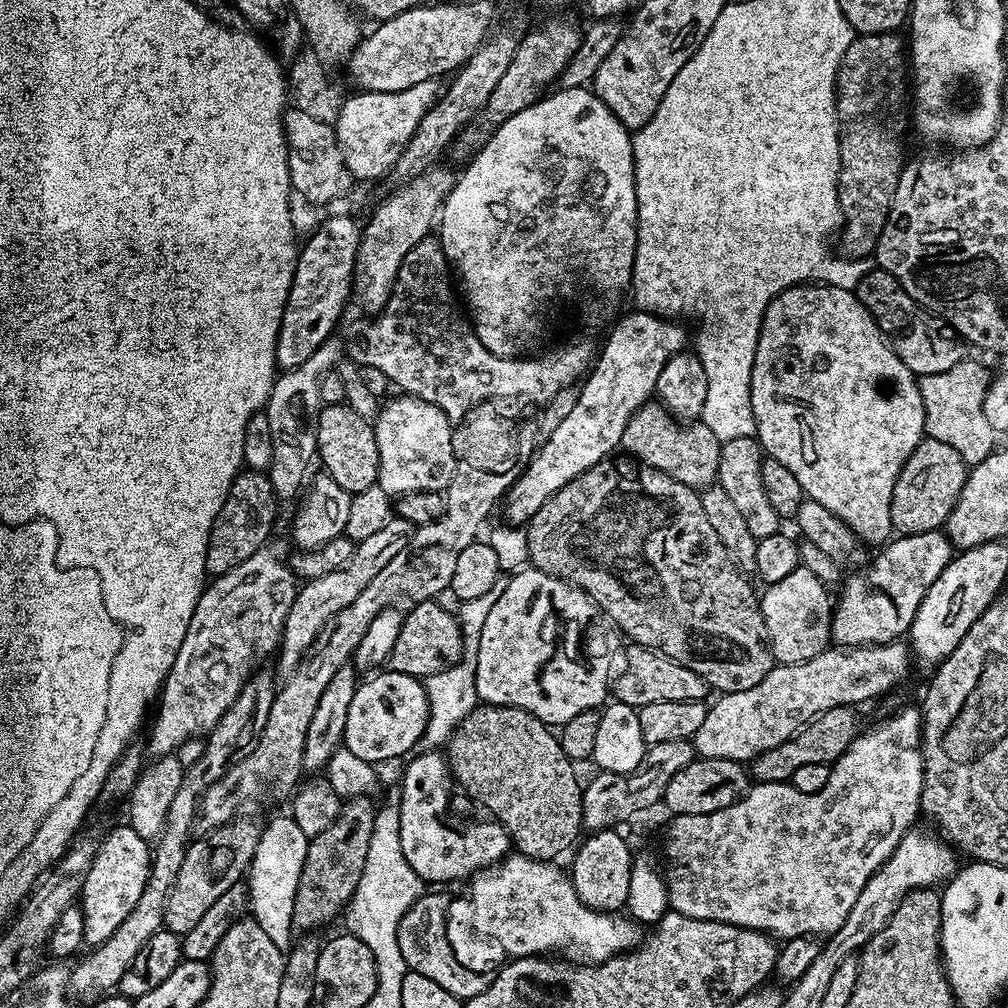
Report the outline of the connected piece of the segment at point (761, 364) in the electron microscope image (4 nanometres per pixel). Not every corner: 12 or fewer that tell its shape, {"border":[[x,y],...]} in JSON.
{"border":[[853,289],[772,299],[755,437],[865,545],[926,435]]}

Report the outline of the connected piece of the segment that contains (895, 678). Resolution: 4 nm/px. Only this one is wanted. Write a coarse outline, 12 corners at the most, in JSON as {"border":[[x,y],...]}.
{"border":[[907,643],[829,646],[725,692],[700,758],[751,762],[834,706],[896,688]]}

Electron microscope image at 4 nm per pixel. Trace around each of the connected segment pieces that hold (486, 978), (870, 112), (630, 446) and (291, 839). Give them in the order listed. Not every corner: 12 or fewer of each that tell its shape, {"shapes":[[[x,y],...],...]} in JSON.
{"shapes":[[[428,891],[398,922],[408,971],[462,1002],[490,986],[488,972],[454,958],[450,901]],[[857,35],[836,71],[839,255],[876,250],[906,163],[910,64]],[[658,400],[631,416],[620,445],[691,488],[716,480],[722,441]],[[291,815],[261,827],[246,873],[251,919],[293,947],[310,837]]]}

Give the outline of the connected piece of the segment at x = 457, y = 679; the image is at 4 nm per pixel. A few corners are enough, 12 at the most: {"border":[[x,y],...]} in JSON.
{"border":[[509,577],[459,605],[464,653],[423,677],[426,730],[417,753],[443,749],[481,703],[478,642]]}

